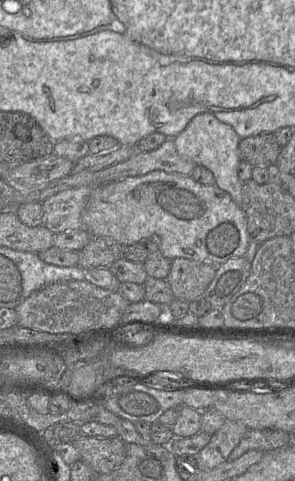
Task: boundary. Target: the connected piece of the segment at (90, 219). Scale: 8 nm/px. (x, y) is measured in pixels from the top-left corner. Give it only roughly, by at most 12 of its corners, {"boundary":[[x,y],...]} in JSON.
{"boundary":[[161,170],[95,186],[92,237],[169,260],[244,256],[245,212]]}

